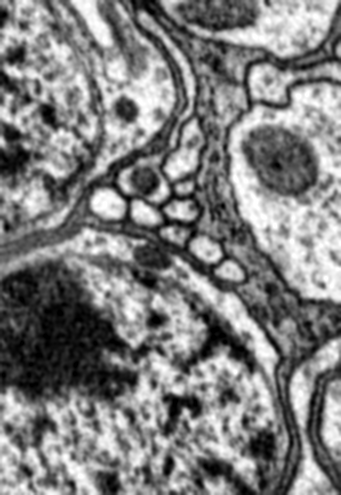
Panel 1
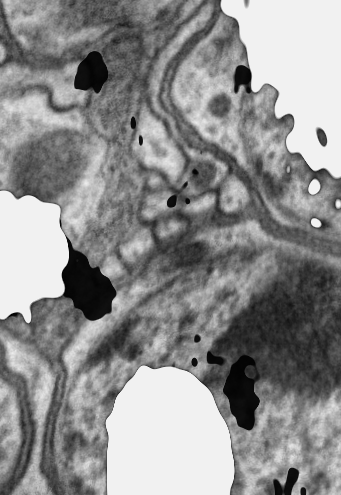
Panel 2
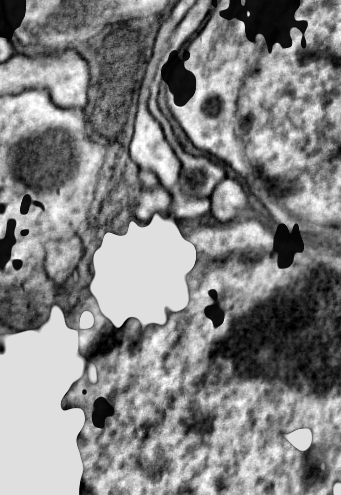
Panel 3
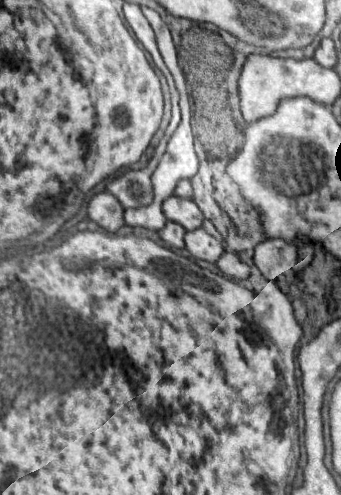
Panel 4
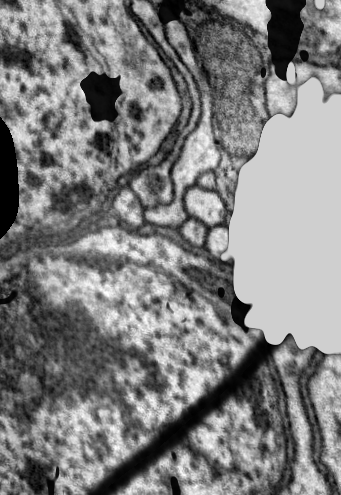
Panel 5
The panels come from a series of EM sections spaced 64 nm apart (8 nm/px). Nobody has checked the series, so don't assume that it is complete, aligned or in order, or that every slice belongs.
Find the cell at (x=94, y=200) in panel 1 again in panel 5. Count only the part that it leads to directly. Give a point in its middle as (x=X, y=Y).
(x=129, y=208)

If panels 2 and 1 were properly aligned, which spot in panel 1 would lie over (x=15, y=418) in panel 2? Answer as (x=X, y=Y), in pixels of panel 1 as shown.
(x=328, y=416)

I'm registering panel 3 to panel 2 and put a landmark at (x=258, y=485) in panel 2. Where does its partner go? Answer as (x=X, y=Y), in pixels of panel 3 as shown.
(x=257, y=484)

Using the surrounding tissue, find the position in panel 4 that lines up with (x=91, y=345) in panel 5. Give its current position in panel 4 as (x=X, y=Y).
(x=77, y=345)

